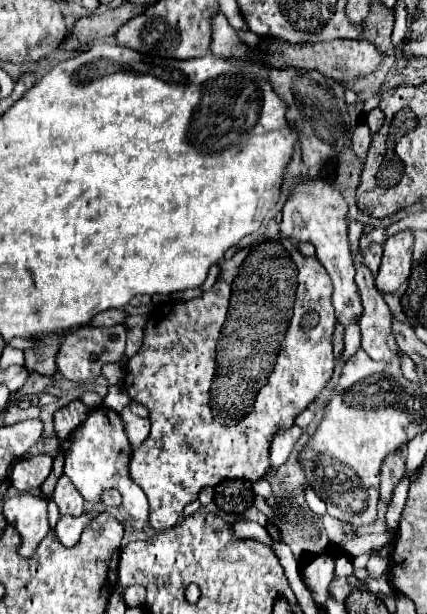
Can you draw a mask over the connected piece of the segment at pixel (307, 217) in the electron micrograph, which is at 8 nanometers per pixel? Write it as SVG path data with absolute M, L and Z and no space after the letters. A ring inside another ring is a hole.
M317 178L313 182L301 182L293 186L293 196L287 200L283 208L279 234L289 240L311 242L317 248L317 260L321 260L321 264L331 276L333 306L335 306L337 320L343 326L357 320L363 312L361 298L357 294L357 284L355 284L355 266L353 266L353 256L349 250L347 230L349 230L347 228L347 202L343 200L341 192L335 190L327 180Z

